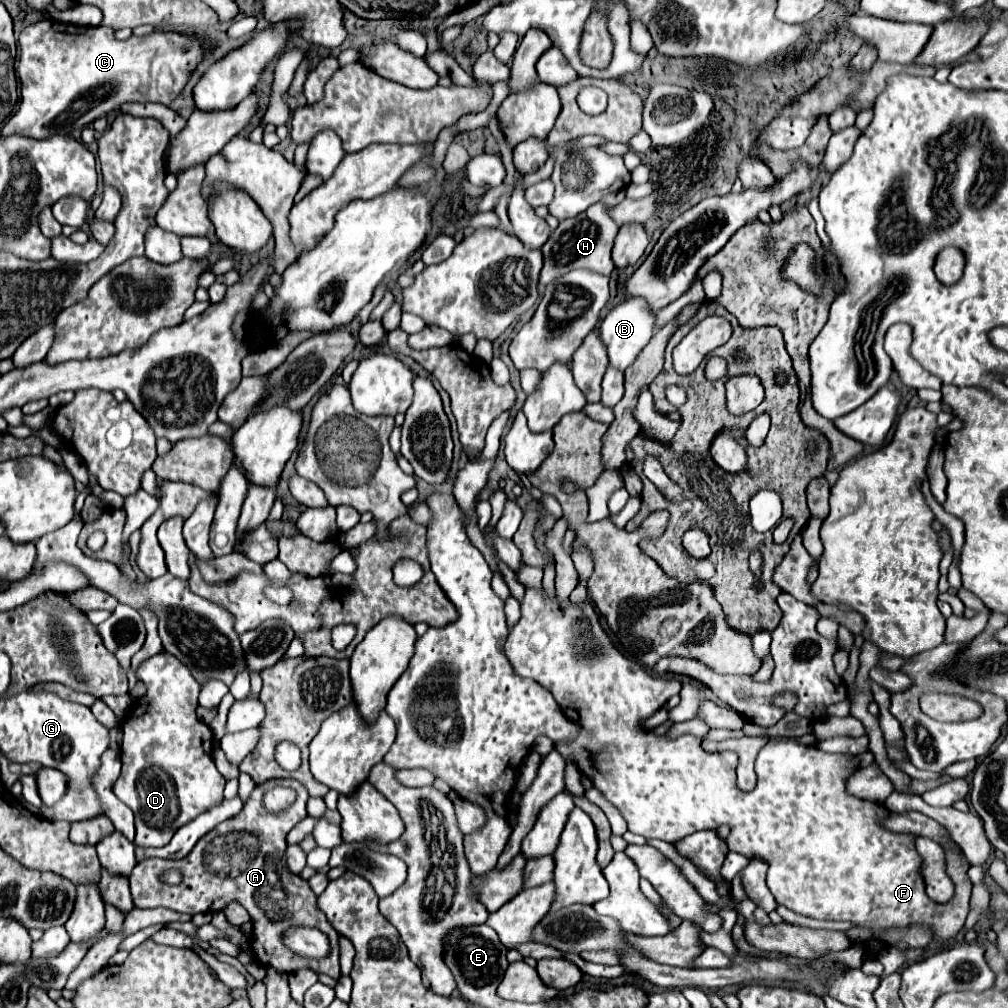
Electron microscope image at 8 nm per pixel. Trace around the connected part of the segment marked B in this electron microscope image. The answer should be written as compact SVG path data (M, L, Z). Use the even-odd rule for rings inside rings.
M627 299L615 309L611 309L599 325L599 339L607 347L609 367L625 371L637 359L641 349L649 343L653 335L653 323L655 323L655 313L647 311L647 303L643 303L641 299Z

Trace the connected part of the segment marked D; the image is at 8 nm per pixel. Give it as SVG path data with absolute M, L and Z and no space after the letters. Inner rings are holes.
M157 653L139 665L137 677L145 683L147 693L137 699L131 711L119 721L119 727L123 731L123 771L115 783L115 795L135 813L135 845L163 847L171 841L179 827L193 821L197 815L215 807L223 799L223 789L227 781L217 771L211 757L215 741L213 731L209 729L209 725L199 721L195 713L201 687L191 677L191 671L187 671L187 667L183 667L183 663L179 663L179 659L175 659L171 653Z

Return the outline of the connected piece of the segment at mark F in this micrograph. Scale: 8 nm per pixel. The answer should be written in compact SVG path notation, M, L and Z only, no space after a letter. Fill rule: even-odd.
M529 589L525 593L525 599L521 601L521 619L519 623L511 629L509 637L507 637L507 643L505 643L505 655L507 659L511 661L511 665L515 667L515 673L521 675L521 677L531 677L535 679L537 683L541 683L545 689L549 689L555 697L555 701L559 703L561 711L565 713L565 717L573 723L577 723L581 727L581 733L579 737L573 741L573 743L557 743L555 747L561 751L561 755L567 759L567 761L573 761L581 773L585 773L593 785L623 813L625 821L629 823L629 831L631 833L637 833L637 835L643 835L645 839L663 839L663 841L669 841L669 843L675 843L695 831L703 831L703 829L711 829L711 827L719 827L719 825L729 825L731 827L731 833L727 837L727 847L729 851L735 851L735 853L741 853L745 855L747 859L759 859L759 861L765 861L769 865L769 891L773 893L775 901L779 905L785 905L787 909L799 913L799 915L805 915L805 917L815 917L815 919L835 919L835 921L853 921L861 927L871 927L871 929L891 929L891 927L905 927L909 923L927 923L935 929L935 939L951 939L955 937L961 929L963 929L963 923L965 923L965 917L967 917L967 911L969 911L969 897L971 897L971 883L967 879L967 869L969 869L969 863L967 859L963 857L963 853L957 849L957 847L945 847L946 857L946 872L955 883L955 897L951 899L951 903L945 903L945 905L939 905L935 901L931 901L925 893L925 883L923 883L923 877L921 877L921 857L919 853L915 851L915 839L917 835L911 835L911 833L893 833L889 829L885 829L881 823L883 819L889 817L889 809L883 807L881 803L875 803L875 801L867 801L867 799L859 799L859 797L853 797L853 795L847 795L847 779L855 773L853 765L851 765L851 759L853 755L839 755L839 753L825 753L821 751L817 745L809 747L809 745L803 745L799 743L797 739L771 739L769 745L763 747L755 761L755 772L757 775L757 787L749 793L743 793L739 791L737 787L737 777L735 777L735 765L733 763L727 763L725 759L725 753L705 753L699 745L699 737L693 737L693 735L683 735L679 739L665 739L665 737L657 737L653 735L651 731L645 731L641 725L641 721L649 719L657 709L661 709L673 695L679 693L679 681L675 679L663 679L663 677L655 677L651 675L649 671L645 671L639 663L623 657L611 643L609 635L603 631L601 623L599 623L599 615L597 611L593 609L591 603L583 605L583 607L575 607L573 603L561 611L559 609L559 603L557 599L545 599L543 591L535 591L535 589ZM593 719L597 721L605 721L605 723L611 723L611 727L593 727Z

